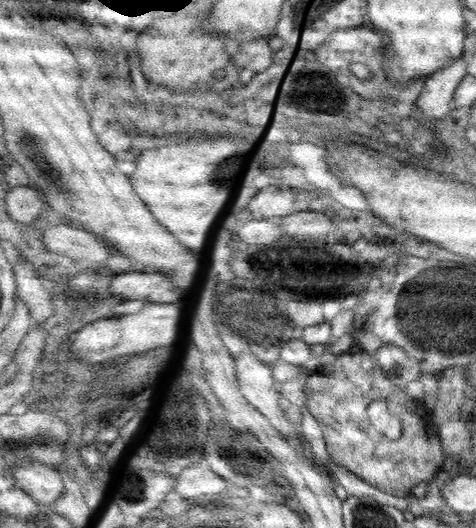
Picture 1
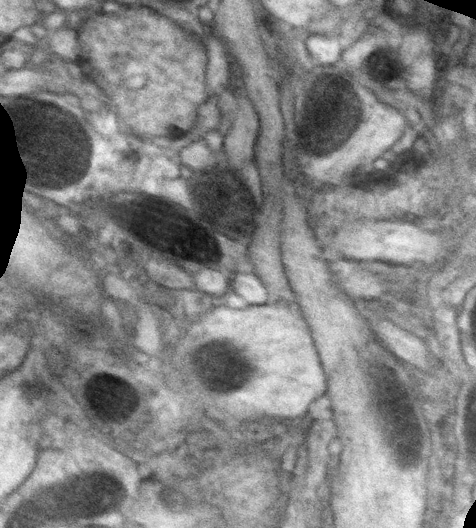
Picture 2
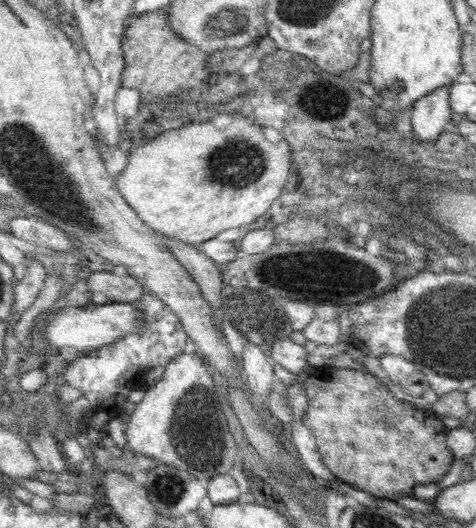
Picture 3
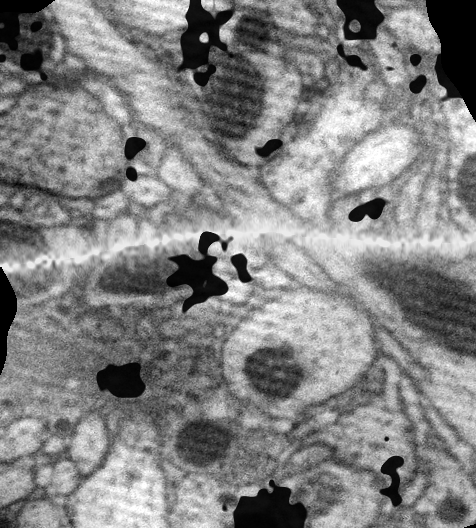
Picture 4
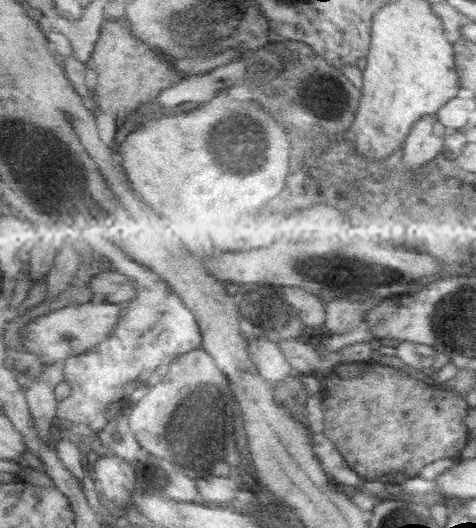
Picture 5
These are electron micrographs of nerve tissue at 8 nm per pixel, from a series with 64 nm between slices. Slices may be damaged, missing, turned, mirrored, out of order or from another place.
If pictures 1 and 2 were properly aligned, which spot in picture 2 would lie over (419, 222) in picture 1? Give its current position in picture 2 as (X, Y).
(50, 242)

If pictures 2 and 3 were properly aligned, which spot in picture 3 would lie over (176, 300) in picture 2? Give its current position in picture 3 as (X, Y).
(291, 211)

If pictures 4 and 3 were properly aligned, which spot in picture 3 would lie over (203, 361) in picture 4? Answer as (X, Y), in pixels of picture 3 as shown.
(310, 175)

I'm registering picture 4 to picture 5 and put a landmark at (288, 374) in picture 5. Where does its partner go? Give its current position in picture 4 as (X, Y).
(160, 171)

